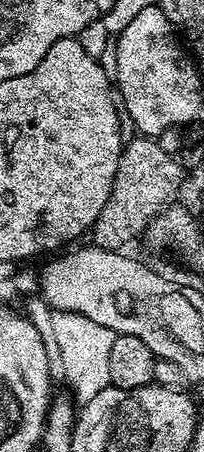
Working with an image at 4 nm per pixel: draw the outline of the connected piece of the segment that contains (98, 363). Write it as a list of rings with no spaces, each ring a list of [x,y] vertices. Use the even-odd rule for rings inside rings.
[[[51,310],[49,314],[51,335],[49,338],[52,340],[57,362],[58,359],[62,362],[62,375],[66,378],[71,393],[74,394],[75,404],[81,405],[92,401],[92,397],[96,397],[100,389],[111,386],[108,355],[111,352],[115,333],[104,325],[96,325],[96,321],[88,321],[88,317],[80,313]]]

